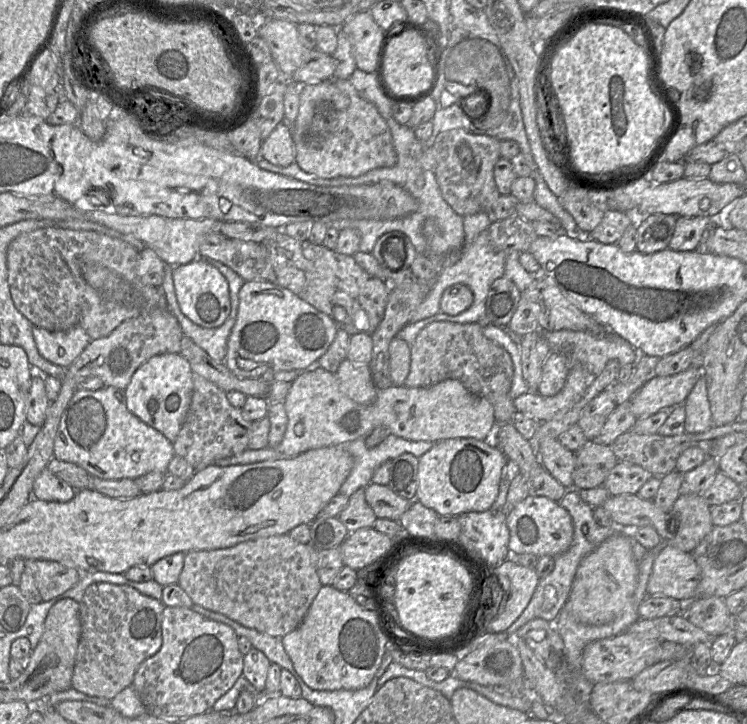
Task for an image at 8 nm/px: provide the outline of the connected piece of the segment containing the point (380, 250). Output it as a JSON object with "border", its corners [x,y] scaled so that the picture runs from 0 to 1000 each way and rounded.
{"border":[[[537,319],[514,322],[502,336],[497,351],[513,369],[514,363],[525,373],[535,370],[542,359],[544,323]]]}

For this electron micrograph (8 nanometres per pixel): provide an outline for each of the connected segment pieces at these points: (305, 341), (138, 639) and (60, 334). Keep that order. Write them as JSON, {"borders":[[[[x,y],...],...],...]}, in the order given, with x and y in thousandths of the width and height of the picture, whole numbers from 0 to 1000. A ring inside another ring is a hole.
{"borders":[[[[363,388],[327,390],[300,503],[327,522],[360,522],[372,512],[406,512],[438,485],[451,457],[439,435],[387,399]]],[[[141,804],[120,808],[104,834],[108,877],[96,949],[118,961],[150,967],[177,946],[187,917],[216,895],[216,860],[221,837],[216,829],[191,822],[174,809]]],[[[44,450],[43,463],[52,489],[84,508],[91,508],[122,471],[106,450],[86,457],[64,457]]]]}

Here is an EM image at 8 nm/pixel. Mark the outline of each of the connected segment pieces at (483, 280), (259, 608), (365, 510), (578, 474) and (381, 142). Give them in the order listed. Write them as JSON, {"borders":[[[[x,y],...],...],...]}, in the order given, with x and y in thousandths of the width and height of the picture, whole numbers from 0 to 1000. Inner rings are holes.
{"borders":[[[[653,319],[644,320],[637,330],[628,338],[621,347],[620,352],[608,366],[600,370],[593,370],[593,377],[600,378],[598,391],[593,396],[593,401],[604,394],[617,391],[627,395],[633,407],[635,414],[632,421],[618,432],[613,435],[600,435],[593,431],[588,431],[573,439],[545,446],[534,459],[533,464],[542,470],[550,479],[556,471],[560,460],[573,448],[582,443],[598,443],[614,448],[640,446],[651,432],[651,413],[657,392],[667,384],[675,381],[677,356],[683,348],[663,344],[656,334]]],[[[387,738],[349,742],[307,757],[248,764],[237,807],[260,834],[367,880],[380,880],[402,863],[431,811],[423,789],[422,757],[415,750],[395,747]]],[[[481,674],[467,686],[463,702],[451,715],[467,733],[467,738],[483,729],[498,729],[505,717],[489,688],[489,674]]],[[[787,608],[770,627],[766,653],[768,674],[790,675],[807,670],[815,652],[829,638],[818,616]]],[[[467,109],[444,110],[467,134],[469,144],[462,152],[450,152],[439,145],[430,146],[411,188],[396,185],[391,177],[395,224],[406,236],[438,247],[479,244],[502,232],[526,231],[531,224],[531,213],[523,182],[503,146],[485,134]]]]}

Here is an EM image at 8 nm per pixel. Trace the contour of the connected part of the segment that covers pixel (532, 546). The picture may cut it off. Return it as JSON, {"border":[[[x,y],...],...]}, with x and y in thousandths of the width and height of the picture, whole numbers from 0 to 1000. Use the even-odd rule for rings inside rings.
{"border":[[[710,685],[684,700],[677,710],[681,731],[680,757],[684,765],[712,764],[719,768],[747,768],[767,744],[767,721],[762,707],[747,693],[728,685]]]}

